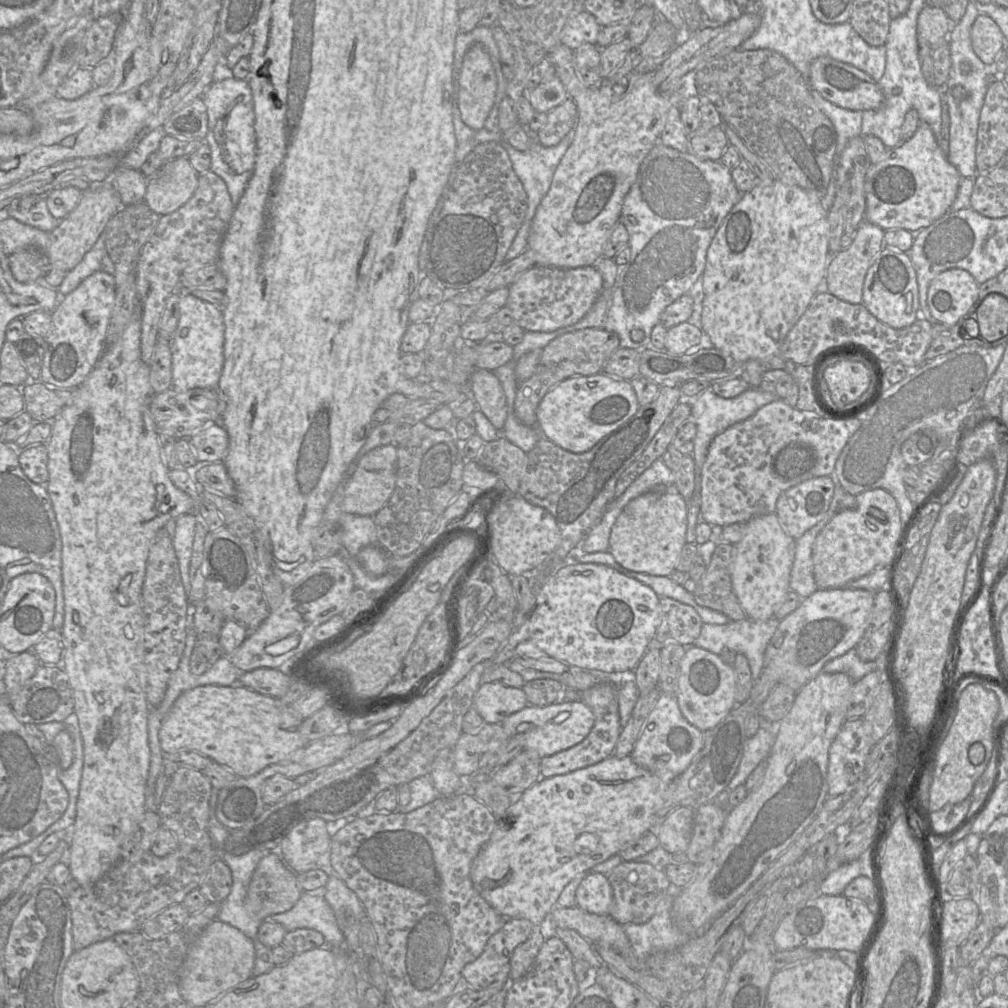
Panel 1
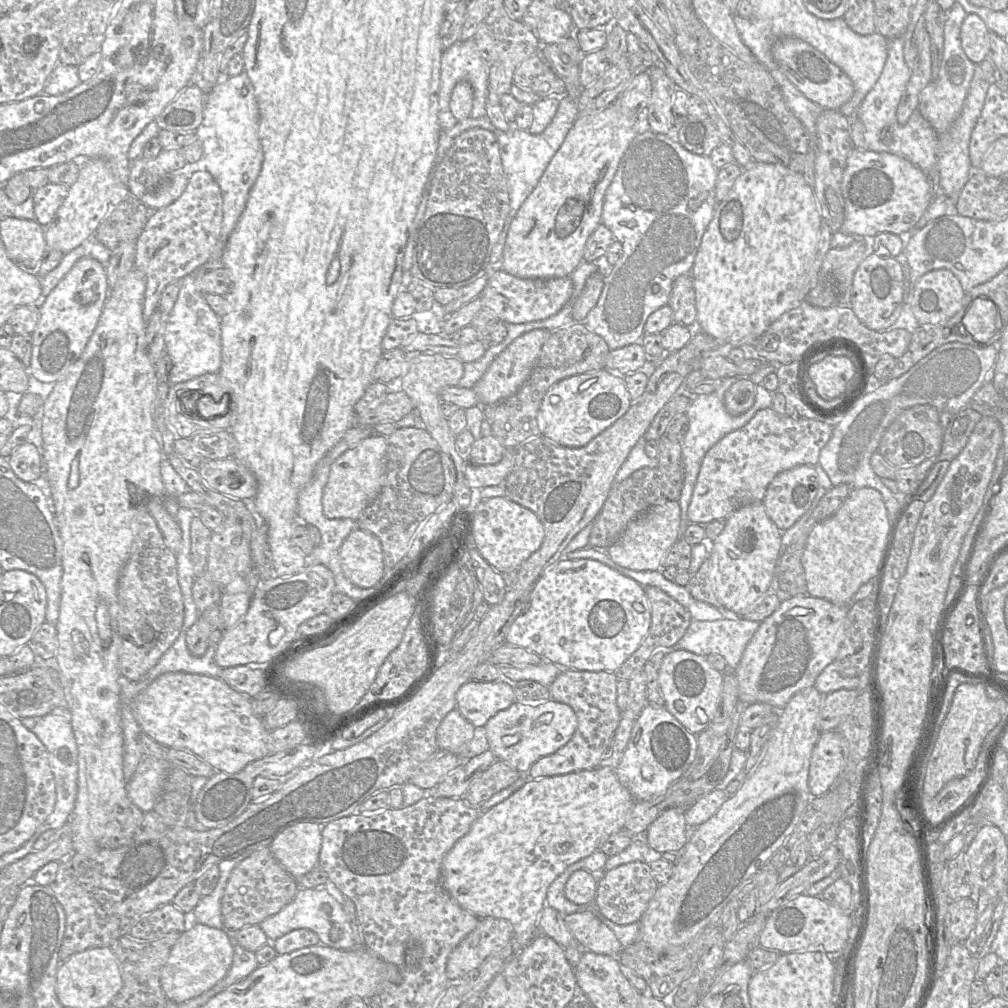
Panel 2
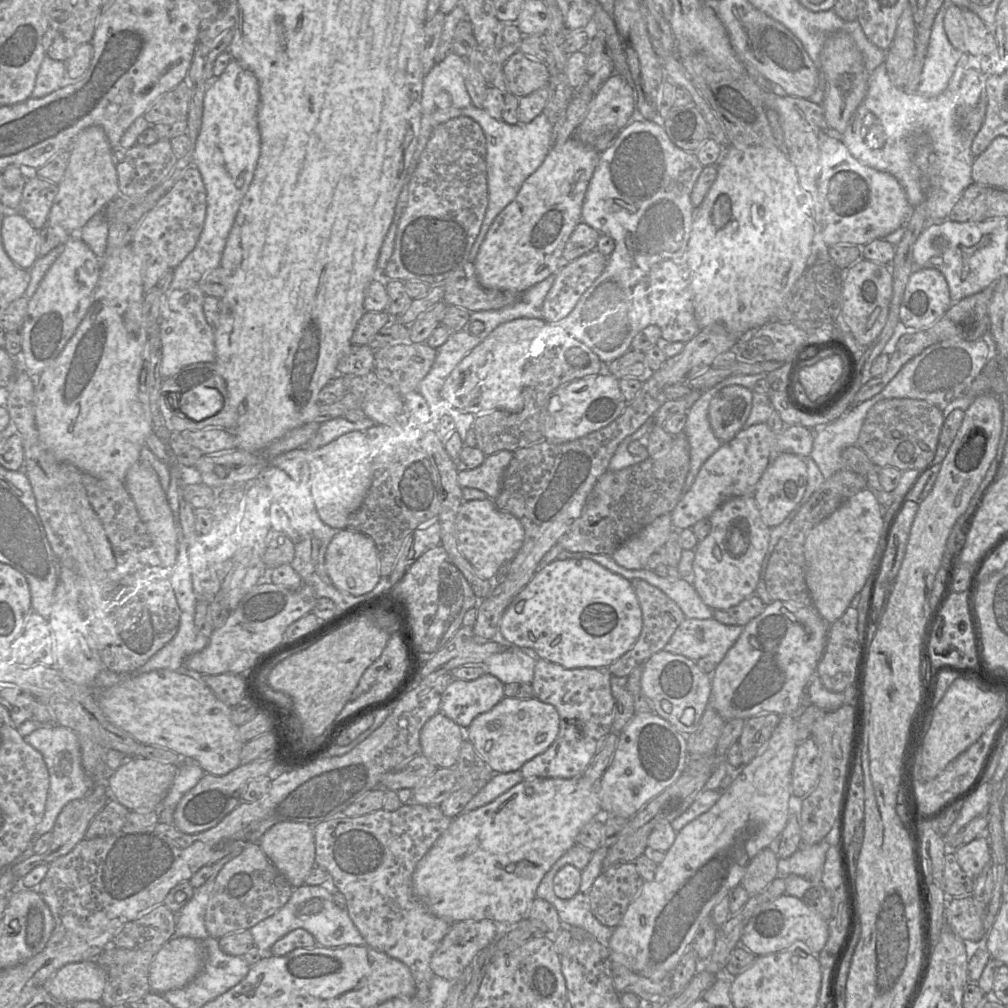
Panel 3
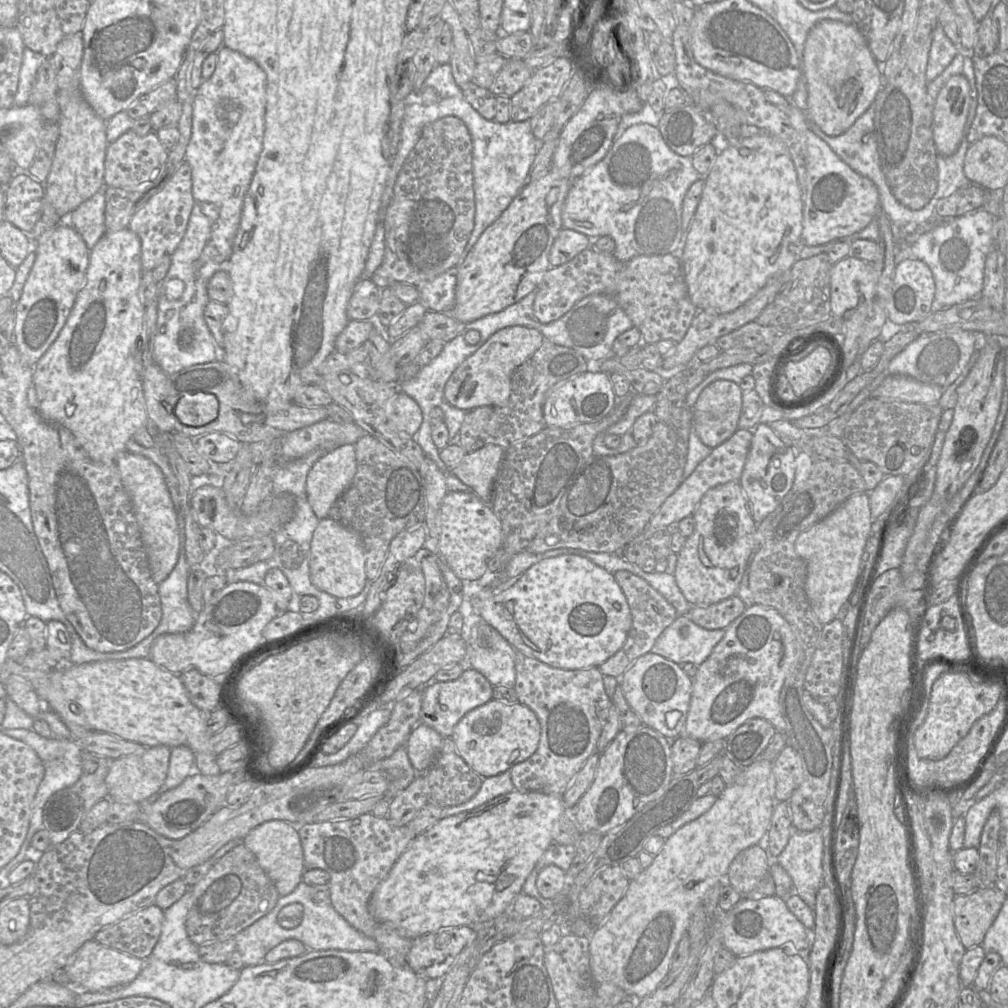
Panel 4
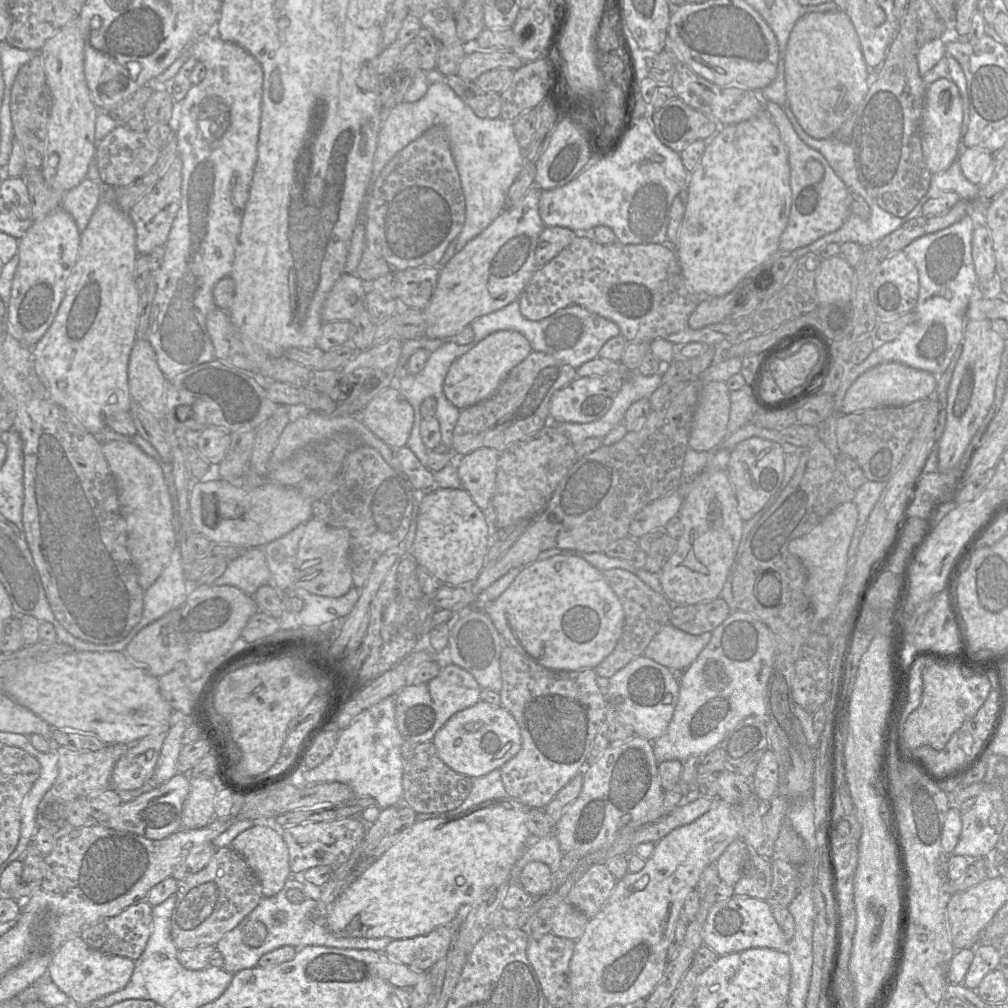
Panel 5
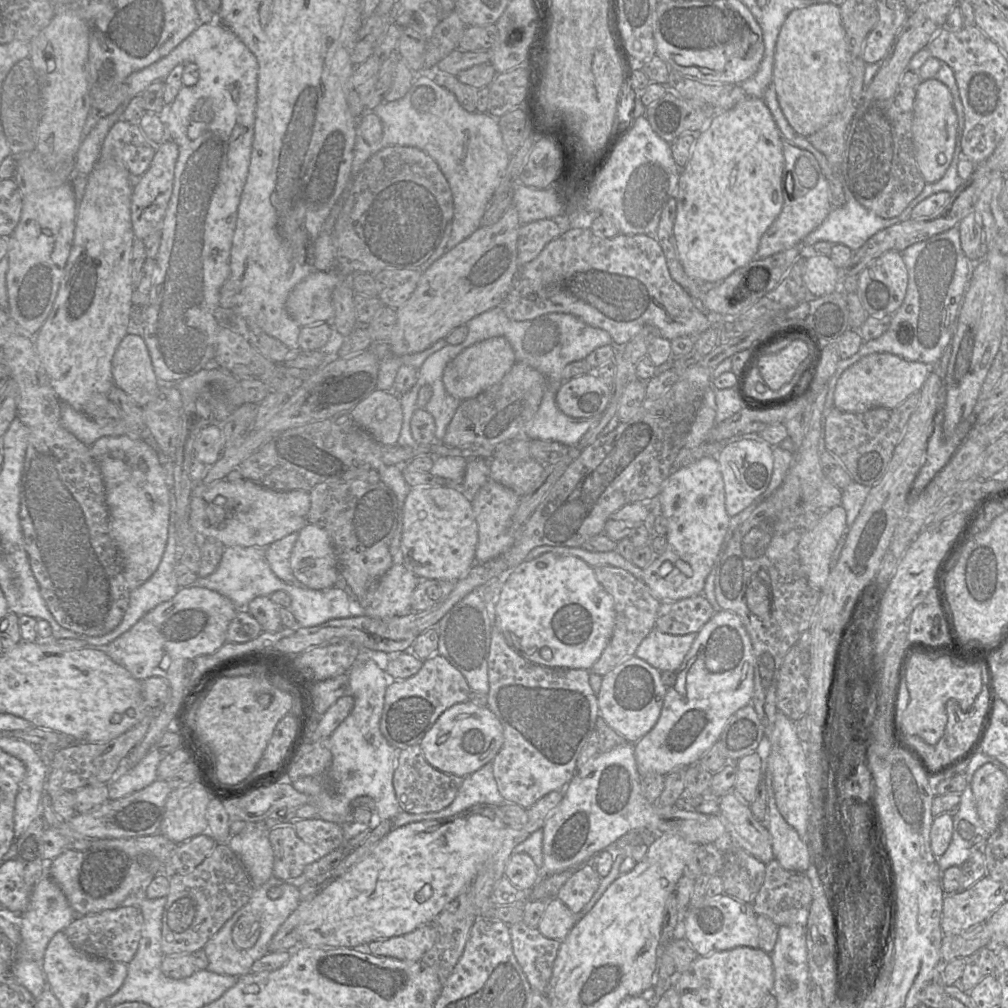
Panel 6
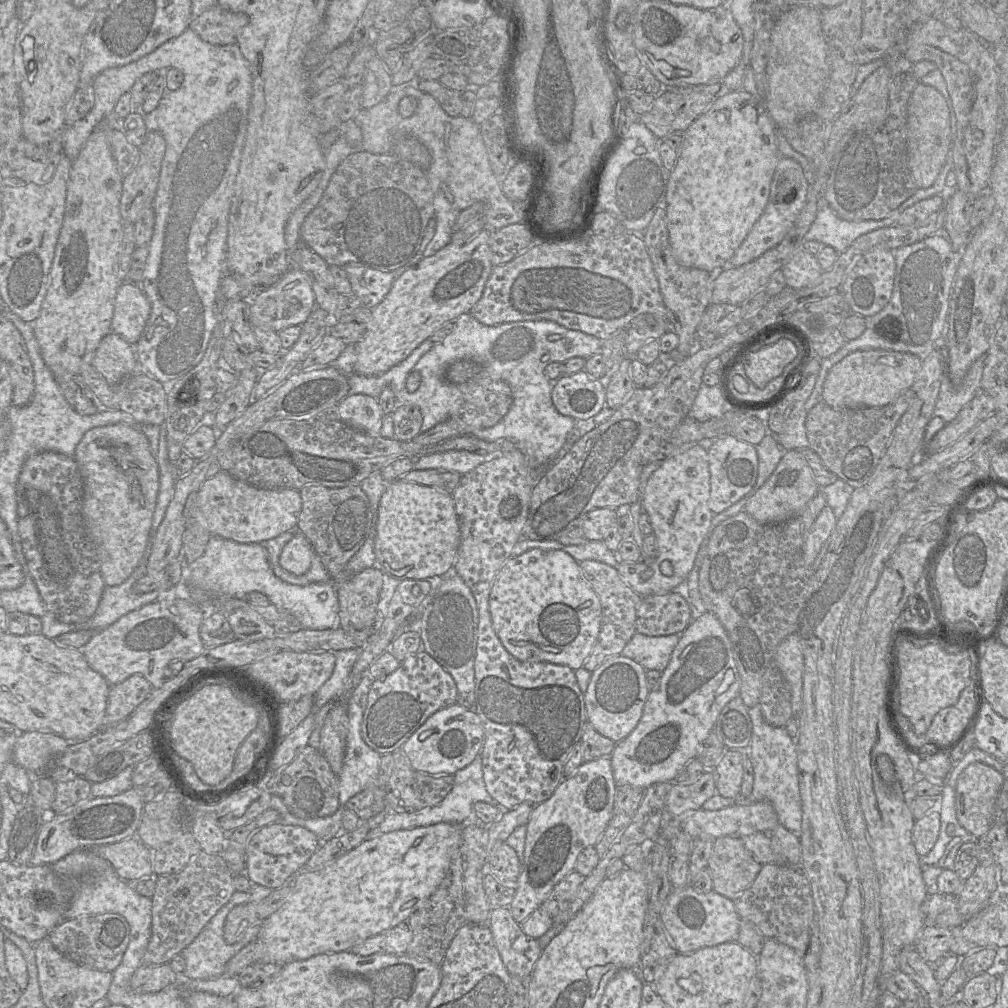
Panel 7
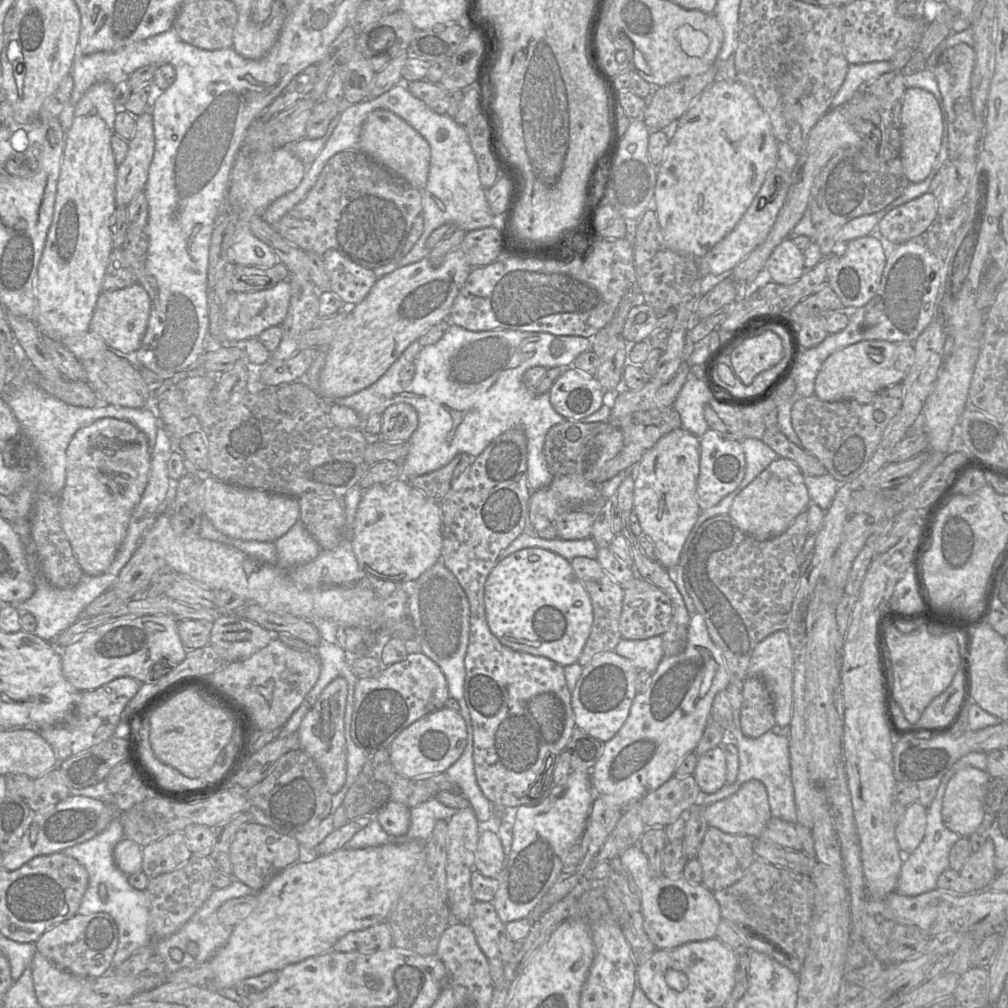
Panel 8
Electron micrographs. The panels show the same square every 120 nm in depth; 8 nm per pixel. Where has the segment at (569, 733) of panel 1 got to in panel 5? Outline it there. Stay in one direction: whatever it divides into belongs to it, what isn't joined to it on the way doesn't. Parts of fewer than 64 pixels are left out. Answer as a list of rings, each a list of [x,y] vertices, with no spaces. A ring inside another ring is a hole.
[[[479,701],[453,715],[434,735],[432,742],[439,758],[455,772],[472,779],[500,769],[521,749],[520,728],[504,708]]]

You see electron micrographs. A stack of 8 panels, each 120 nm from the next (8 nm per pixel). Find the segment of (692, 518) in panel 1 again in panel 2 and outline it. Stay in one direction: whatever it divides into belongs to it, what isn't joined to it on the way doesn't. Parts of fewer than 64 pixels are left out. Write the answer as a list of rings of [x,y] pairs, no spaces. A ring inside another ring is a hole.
[[[761,384],[756,385],[756,398],[753,406],[745,413],[737,416],[732,416],[726,411],[724,405],[724,396],[725,394],[723,394],[722,397],[709,395],[705,396],[705,394],[699,395],[692,400],[689,408],[686,411],[686,414],[689,418],[689,430],[687,431],[681,443],[682,463],[684,465],[685,474],[683,487],[681,490],[680,498],[678,500],[681,518],[679,536],[684,536],[685,530],[690,524],[687,518],[687,509],[690,504],[702,461],[708,450],[728,433],[745,426],[758,411],[771,408],[772,393]]]

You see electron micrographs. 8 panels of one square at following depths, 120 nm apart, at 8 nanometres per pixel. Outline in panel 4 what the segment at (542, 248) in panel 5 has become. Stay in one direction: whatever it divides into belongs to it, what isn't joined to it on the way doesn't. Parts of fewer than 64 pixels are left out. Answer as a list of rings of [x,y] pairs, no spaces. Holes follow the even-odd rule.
[[[562,228],[549,252],[550,267],[562,265],[592,246],[592,240],[578,231]]]

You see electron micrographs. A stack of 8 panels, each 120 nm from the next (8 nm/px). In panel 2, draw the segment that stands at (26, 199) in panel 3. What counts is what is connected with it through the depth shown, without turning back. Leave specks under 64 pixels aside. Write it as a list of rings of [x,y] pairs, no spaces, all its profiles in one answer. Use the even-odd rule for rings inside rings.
[[[47,183],[34,191],[33,203],[35,221],[46,227],[53,219],[57,209],[64,202],[69,192],[66,185]]]

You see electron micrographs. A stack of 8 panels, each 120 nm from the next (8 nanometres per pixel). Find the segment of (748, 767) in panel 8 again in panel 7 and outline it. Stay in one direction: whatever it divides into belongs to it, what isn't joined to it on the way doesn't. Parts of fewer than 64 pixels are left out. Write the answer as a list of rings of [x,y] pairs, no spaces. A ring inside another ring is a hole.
[[[759,706],[748,707],[748,712],[753,725],[751,743],[745,751],[753,767],[754,780],[751,793],[747,797],[739,795],[736,798],[727,798],[716,793],[705,801],[700,809],[719,810],[733,804],[765,800],[772,805],[780,825],[793,833],[799,833],[802,823],[802,807],[795,741],[784,727],[775,727],[765,722]]]

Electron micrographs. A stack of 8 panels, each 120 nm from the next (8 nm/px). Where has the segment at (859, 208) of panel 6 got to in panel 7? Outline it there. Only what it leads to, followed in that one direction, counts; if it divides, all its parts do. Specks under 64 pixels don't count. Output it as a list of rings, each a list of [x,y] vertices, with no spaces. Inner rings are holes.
[[[821,198],[817,204],[816,218],[804,239],[818,241],[834,248],[838,253],[844,252],[858,237],[875,229],[891,226],[891,220],[899,213],[896,208],[883,219],[846,221],[837,216],[825,198]]]

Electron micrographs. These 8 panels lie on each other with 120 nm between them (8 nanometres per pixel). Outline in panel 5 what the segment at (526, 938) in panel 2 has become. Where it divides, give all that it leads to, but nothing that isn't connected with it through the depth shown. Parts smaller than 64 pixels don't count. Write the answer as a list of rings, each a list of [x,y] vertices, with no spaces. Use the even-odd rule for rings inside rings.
[[[500,799],[486,802],[450,818],[432,818],[417,821],[402,834],[402,837],[389,850],[382,854],[356,880],[340,893],[328,908],[326,925],[332,932],[343,937],[387,937],[392,940],[400,940],[425,935],[439,926],[452,924],[460,906],[471,905],[492,887],[498,887],[504,883],[510,884],[512,882],[513,867],[527,847],[528,830],[526,826],[526,817],[529,808],[531,807],[527,807],[516,800]]]

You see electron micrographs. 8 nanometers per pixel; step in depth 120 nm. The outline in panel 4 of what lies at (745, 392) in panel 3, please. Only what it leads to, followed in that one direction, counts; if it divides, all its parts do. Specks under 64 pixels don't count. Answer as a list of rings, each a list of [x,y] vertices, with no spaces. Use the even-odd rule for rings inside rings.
[[[717,380],[699,395],[692,410],[692,426],[702,443],[713,449],[738,429],[742,389],[730,380]]]

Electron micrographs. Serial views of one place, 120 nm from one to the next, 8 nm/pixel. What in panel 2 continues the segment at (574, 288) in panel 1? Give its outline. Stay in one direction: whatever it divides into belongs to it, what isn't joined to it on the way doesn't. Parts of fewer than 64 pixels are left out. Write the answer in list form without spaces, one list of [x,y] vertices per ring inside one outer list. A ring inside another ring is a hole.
[[[493,269],[489,274],[487,284],[477,298],[480,298],[483,309],[491,309],[502,322],[512,324],[528,323],[547,319],[558,313],[570,300],[573,293],[573,283],[570,277],[563,278],[519,278],[501,269]]]

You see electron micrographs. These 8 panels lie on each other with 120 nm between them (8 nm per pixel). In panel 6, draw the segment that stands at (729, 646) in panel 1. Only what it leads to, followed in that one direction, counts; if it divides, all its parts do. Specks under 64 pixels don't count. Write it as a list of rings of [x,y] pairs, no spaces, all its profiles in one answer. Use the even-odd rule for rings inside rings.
[[[654,628],[639,644],[634,656],[644,660],[660,672],[676,672],[695,638],[695,633],[671,635]]]

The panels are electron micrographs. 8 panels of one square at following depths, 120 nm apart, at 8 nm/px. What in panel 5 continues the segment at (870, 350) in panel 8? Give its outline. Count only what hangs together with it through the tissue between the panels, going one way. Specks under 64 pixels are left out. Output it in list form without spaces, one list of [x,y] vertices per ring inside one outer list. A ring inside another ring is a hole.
[[[887,362],[867,370],[847,389],[841,406],[841,414],[850,414],[880,407],[898,407],[934,397],[936,375],[899,362]]]

